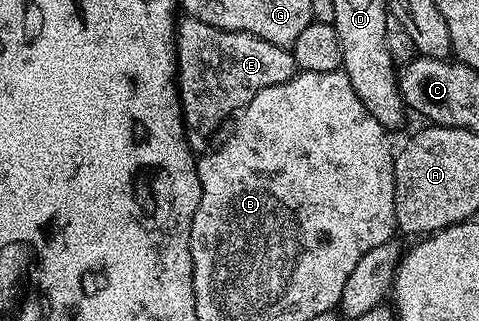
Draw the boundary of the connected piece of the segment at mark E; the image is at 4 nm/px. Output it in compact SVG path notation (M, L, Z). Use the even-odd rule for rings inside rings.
M182 17L177 20L174 33L174 52L178 58L178 100L182 106L182 121L187 132L198 139L206 139L230 114L241 112L260 93L272 85L284 85L296 74L293 50L272 45L243 31L225 31L199 19Z

